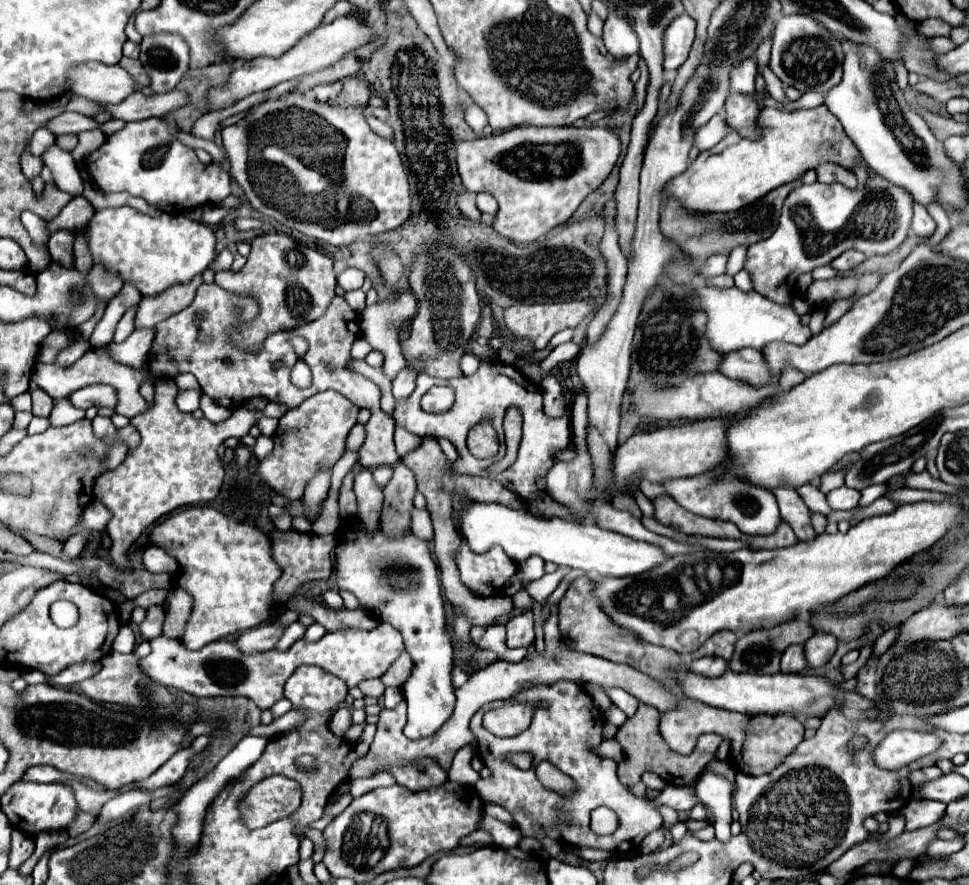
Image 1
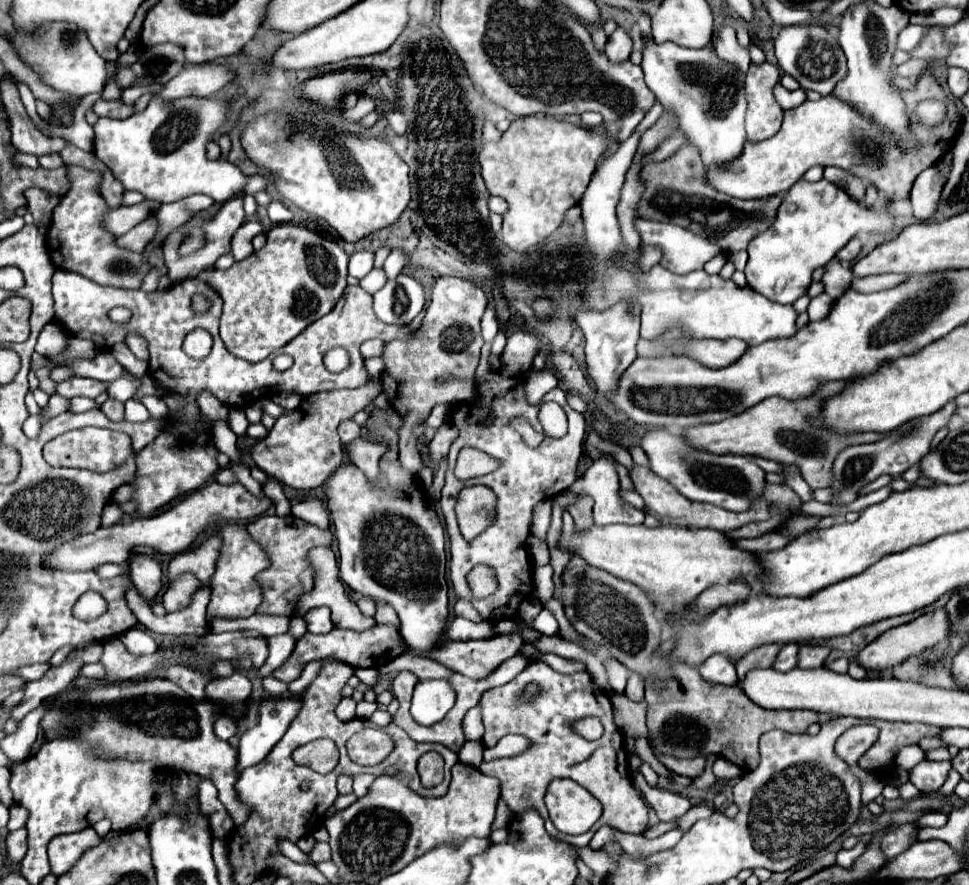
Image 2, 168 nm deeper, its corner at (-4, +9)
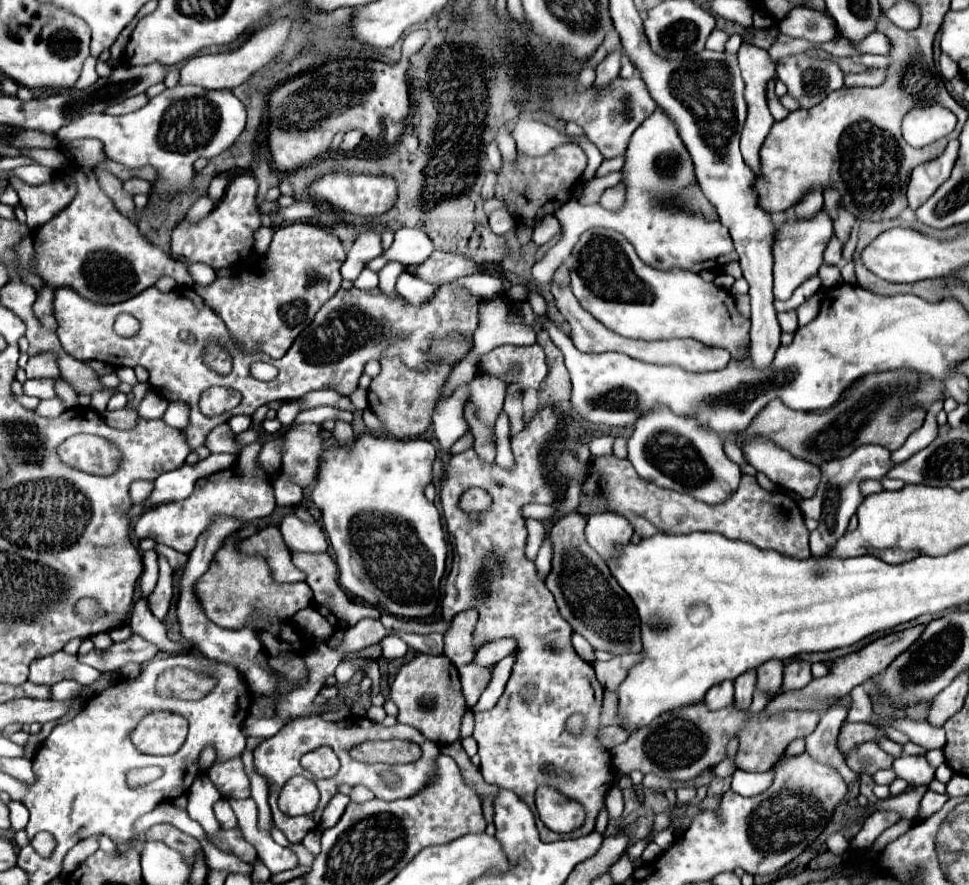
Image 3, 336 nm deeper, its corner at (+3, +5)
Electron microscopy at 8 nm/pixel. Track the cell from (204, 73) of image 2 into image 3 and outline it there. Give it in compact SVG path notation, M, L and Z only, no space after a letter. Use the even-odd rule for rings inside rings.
M278 18L266 24L264 28L256 30L240 48L232 52L220 52L220 54L198 54L194 58L188 58L180 72L180 84L196 84L208 90L220 90L220 88L236 88L242 82L246 82L254 72L268 66L284 48L288 42L288 34L292 28L292 20Z

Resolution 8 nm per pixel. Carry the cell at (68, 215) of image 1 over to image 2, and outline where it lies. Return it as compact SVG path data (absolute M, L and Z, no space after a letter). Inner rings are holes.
M109 170L101 172L101 180L97 186L101 198L107 202L109 208L117 208L121 204L121 194L123 194L123 186L113 178L113 174Z

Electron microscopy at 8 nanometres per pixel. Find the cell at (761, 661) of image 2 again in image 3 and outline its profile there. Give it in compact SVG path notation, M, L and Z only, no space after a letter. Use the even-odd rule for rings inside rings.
M750 670L742 676L738 676L734 680L734 688L736 688L736 696L734 696L734 704L738 706L738 710L748 710L750 702L752 702L752 694L756 688L756 672Z

